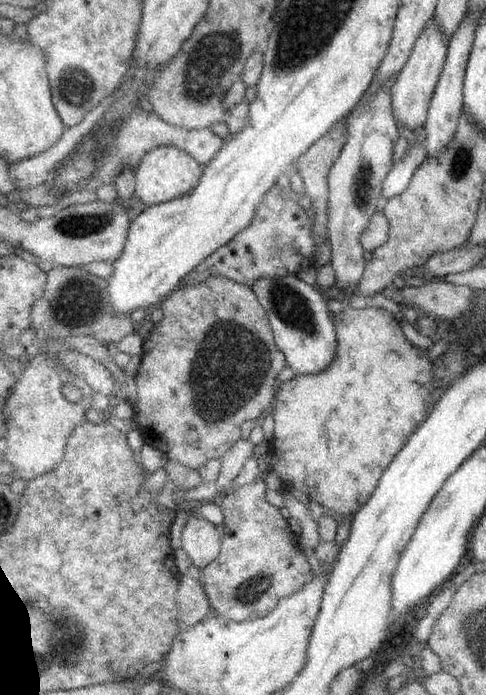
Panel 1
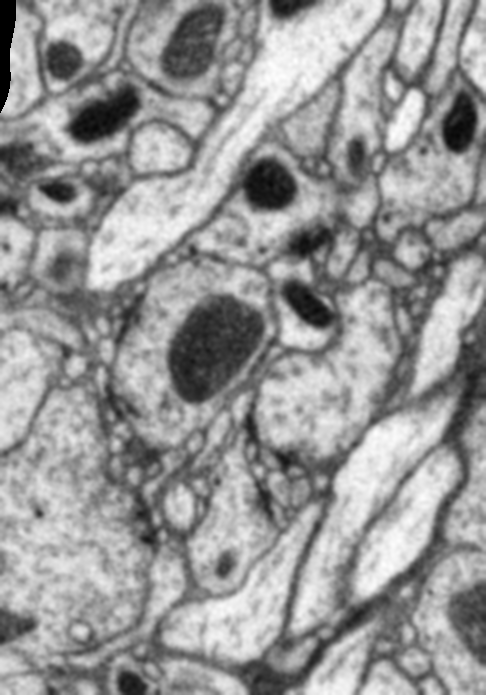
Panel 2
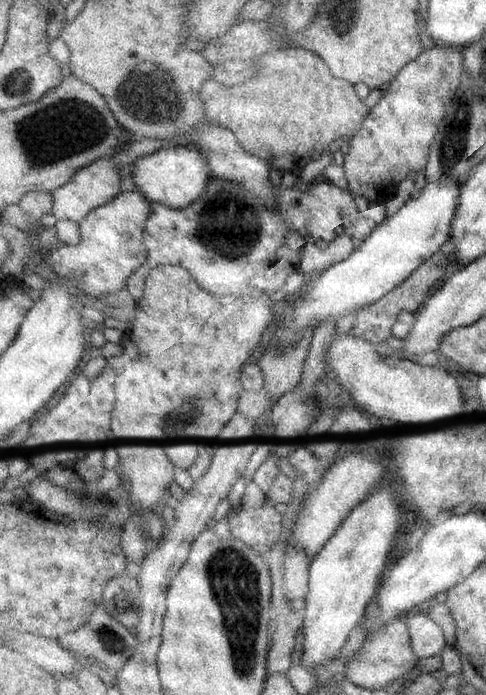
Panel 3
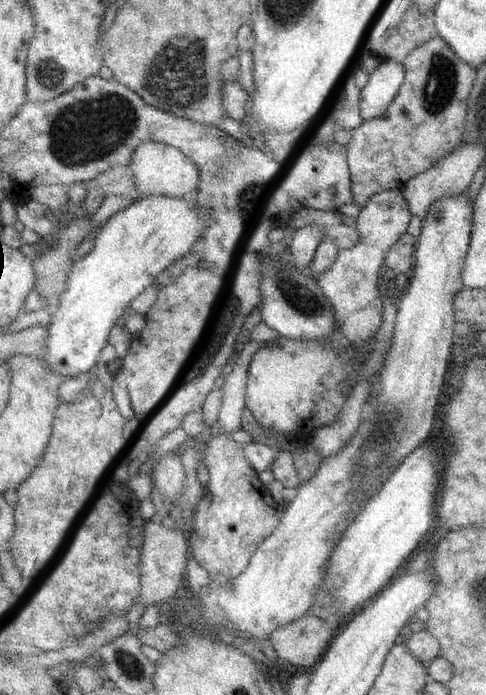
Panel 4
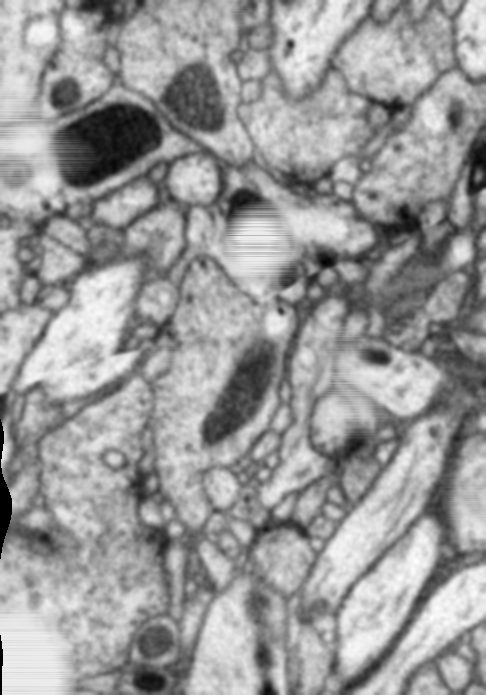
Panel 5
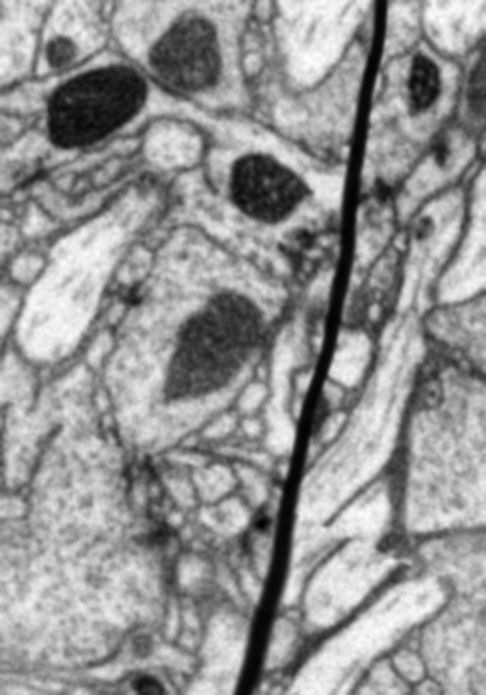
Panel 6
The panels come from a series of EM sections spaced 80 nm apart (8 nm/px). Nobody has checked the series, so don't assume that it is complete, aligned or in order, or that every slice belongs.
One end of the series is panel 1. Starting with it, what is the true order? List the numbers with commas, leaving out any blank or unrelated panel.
1, 2, 4, 6, 5, 3

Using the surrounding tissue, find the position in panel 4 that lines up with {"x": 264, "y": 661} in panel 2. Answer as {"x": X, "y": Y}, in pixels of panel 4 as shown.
{"x": 279, "y": 647}

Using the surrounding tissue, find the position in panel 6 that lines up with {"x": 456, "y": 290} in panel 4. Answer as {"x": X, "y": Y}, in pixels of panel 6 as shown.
{"x": 440, "y": 305}

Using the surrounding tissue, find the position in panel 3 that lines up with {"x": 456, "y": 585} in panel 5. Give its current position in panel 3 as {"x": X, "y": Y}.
{"x": 431, "y": 547}

